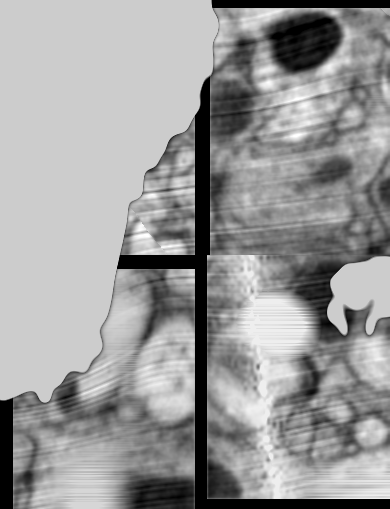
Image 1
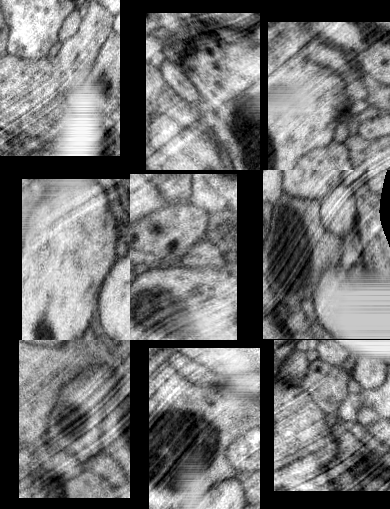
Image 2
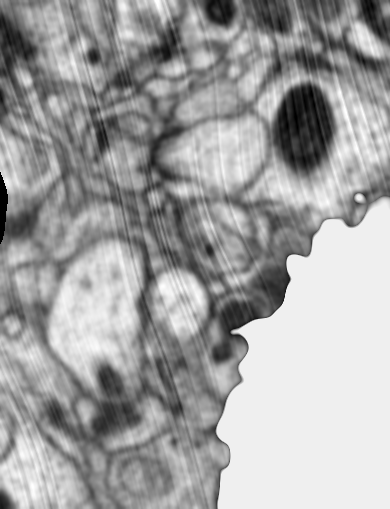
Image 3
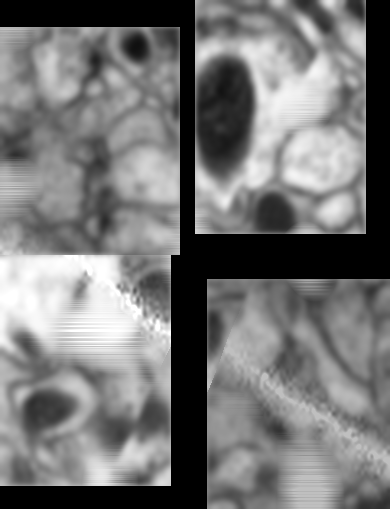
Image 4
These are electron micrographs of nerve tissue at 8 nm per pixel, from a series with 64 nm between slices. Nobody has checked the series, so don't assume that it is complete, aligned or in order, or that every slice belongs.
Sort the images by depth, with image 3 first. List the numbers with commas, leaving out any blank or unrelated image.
3, 4, 2, 1

